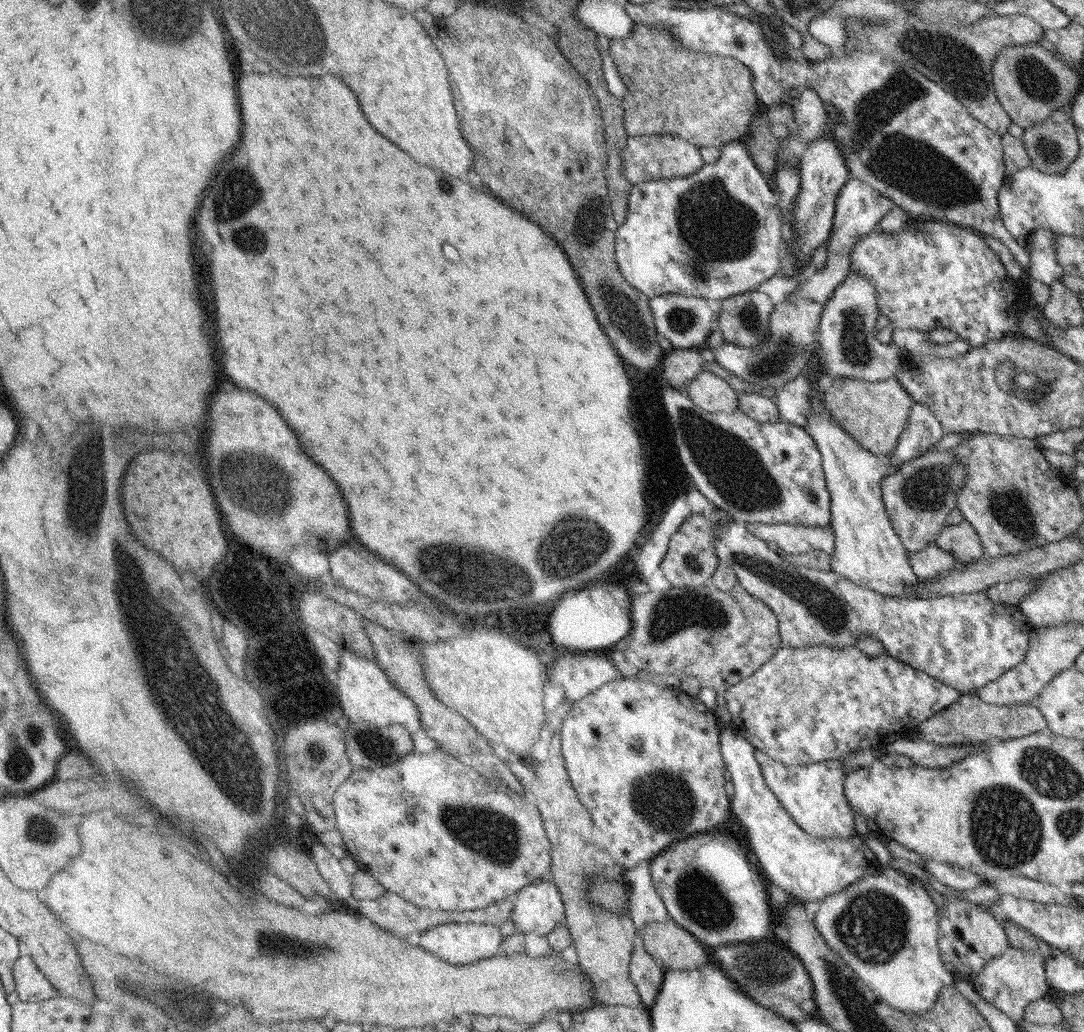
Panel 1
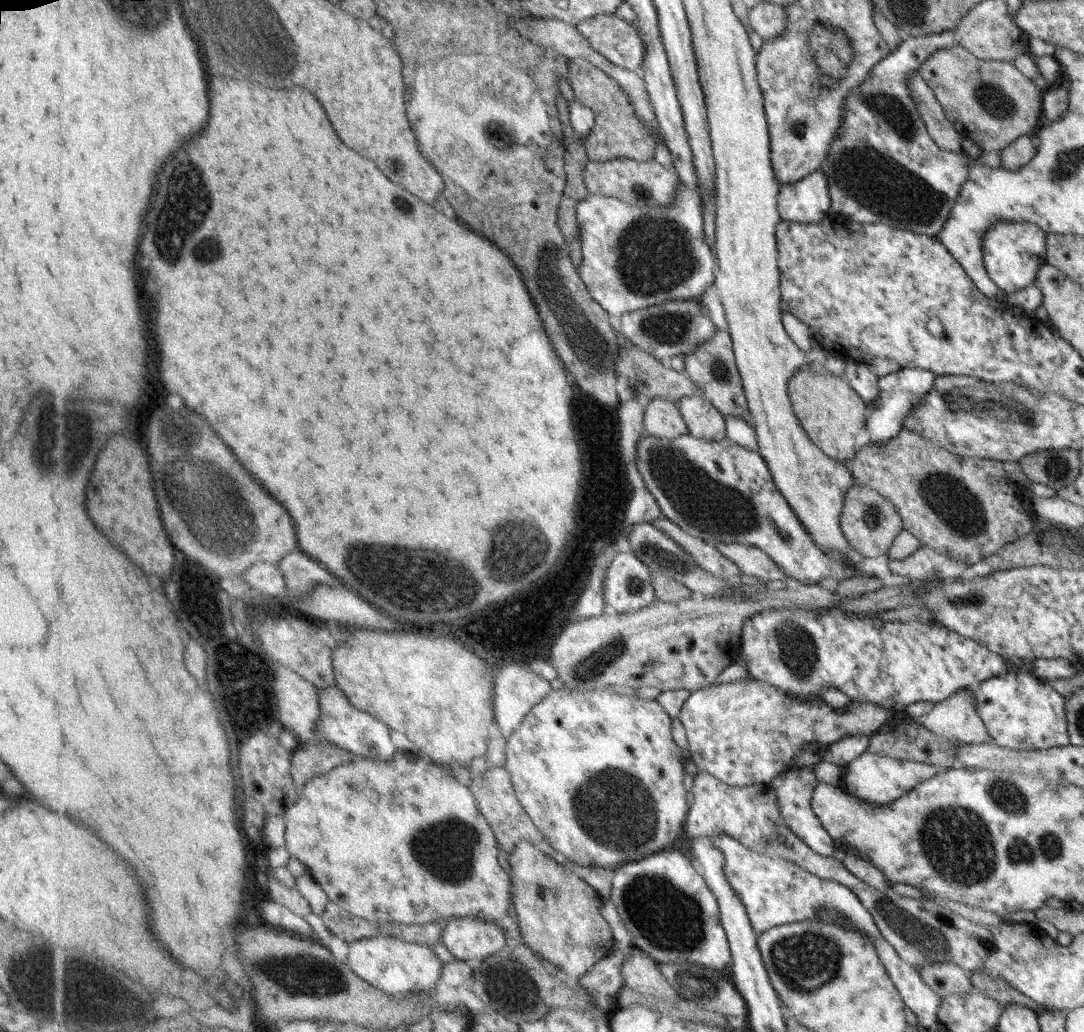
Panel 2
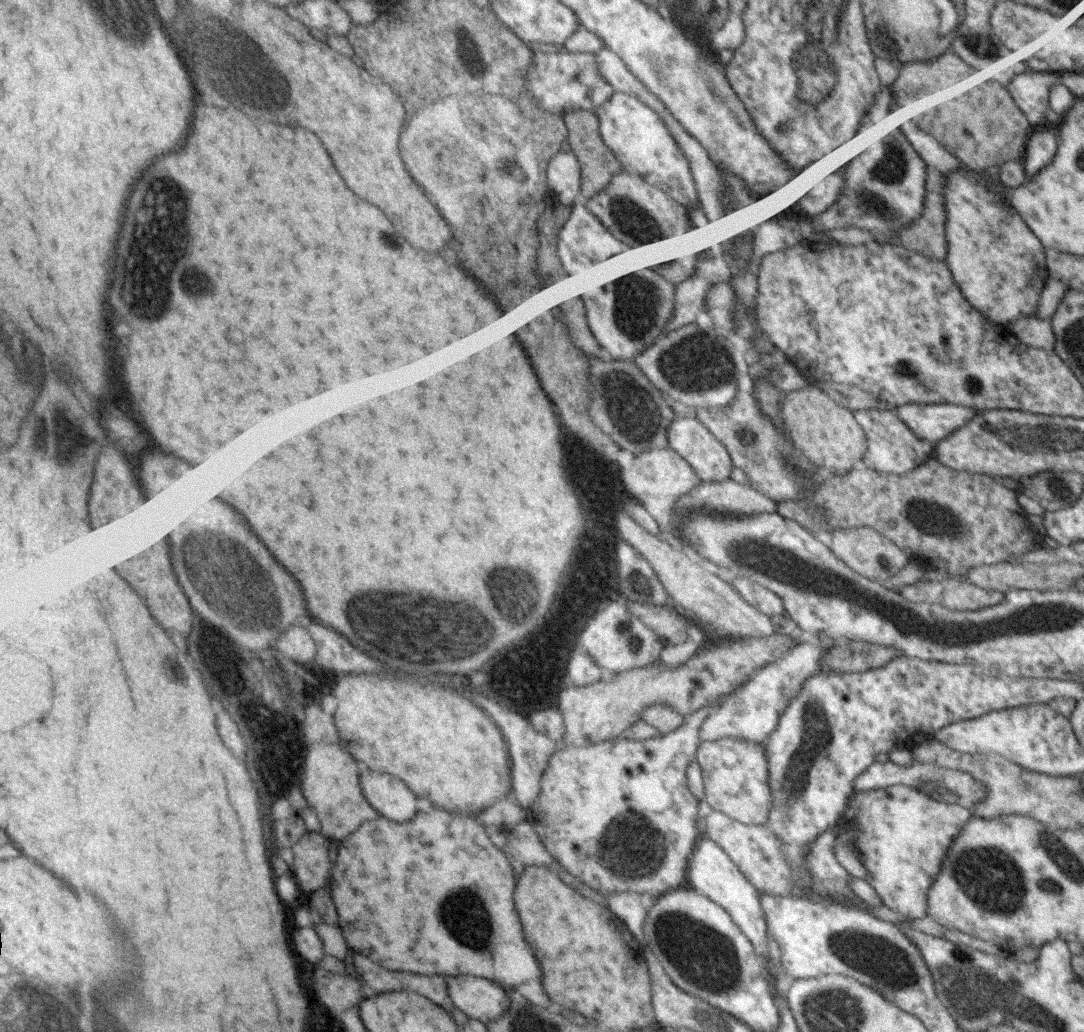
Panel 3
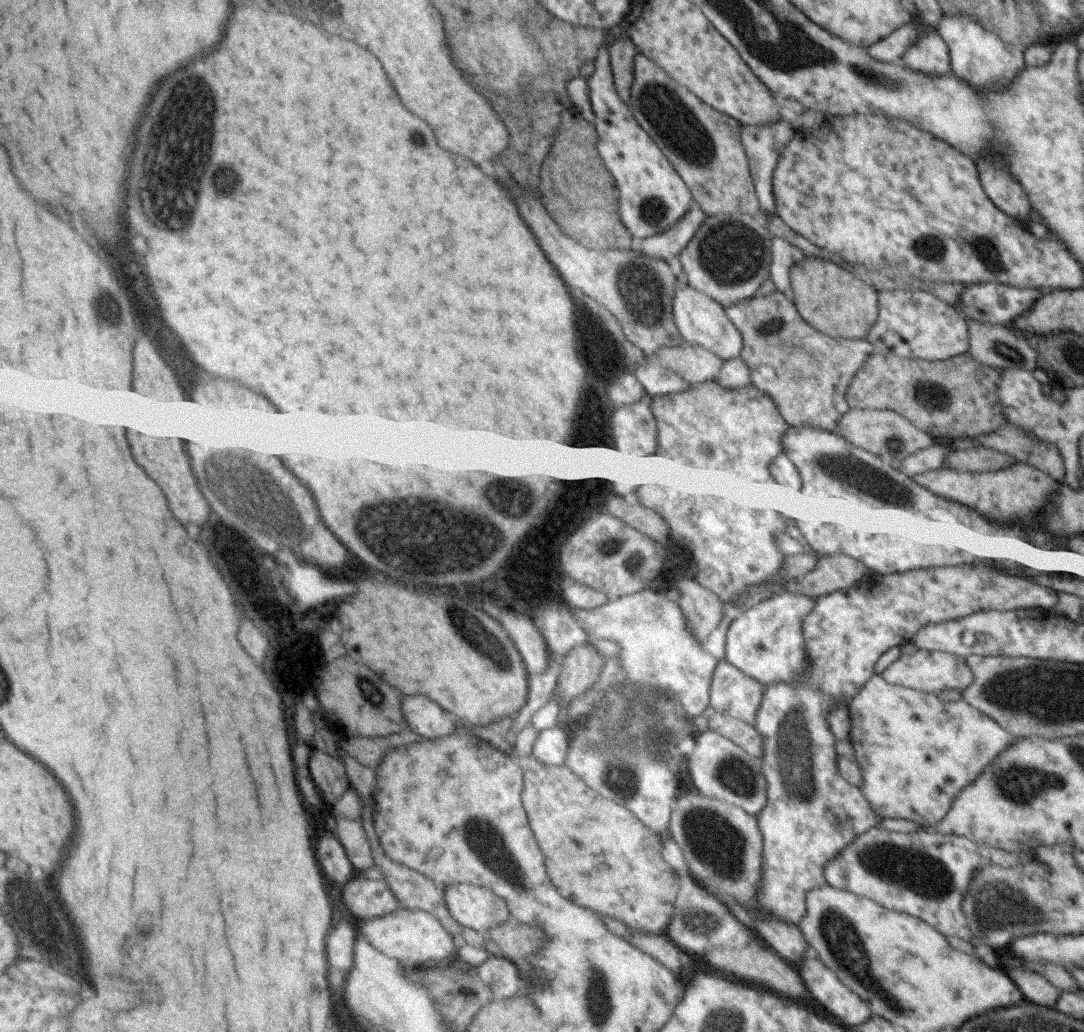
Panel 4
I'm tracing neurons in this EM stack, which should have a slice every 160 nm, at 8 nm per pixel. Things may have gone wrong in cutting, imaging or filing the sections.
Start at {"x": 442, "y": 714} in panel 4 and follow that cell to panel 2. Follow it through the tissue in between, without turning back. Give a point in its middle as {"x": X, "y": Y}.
{"x": 342, "y": 724}

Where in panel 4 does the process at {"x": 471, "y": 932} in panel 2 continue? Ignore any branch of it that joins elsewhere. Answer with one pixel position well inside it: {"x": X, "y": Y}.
{"x": 477, "y": 906}

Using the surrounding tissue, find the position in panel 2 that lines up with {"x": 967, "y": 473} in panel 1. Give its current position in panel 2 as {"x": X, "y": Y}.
{"x": 918, "y": 493}

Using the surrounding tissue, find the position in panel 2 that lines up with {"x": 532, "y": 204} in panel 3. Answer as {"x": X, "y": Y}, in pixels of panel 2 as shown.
{"x": 546, "y": 173}

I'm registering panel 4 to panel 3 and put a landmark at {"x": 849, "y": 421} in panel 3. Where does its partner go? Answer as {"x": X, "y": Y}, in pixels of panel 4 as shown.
{"x": 868, "y": 304}

